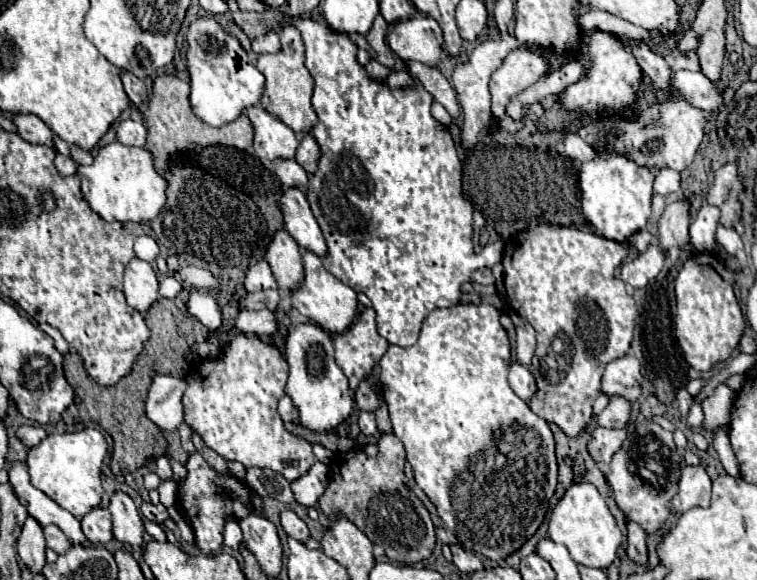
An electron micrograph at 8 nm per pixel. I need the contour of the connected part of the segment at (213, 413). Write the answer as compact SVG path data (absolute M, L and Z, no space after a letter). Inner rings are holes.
M238 333L226 351L212 365L200 365L186 377L184 391L184 421L198 433L204 443L226 461L238 461L246 469L268 467L288 481L304 475L314 463L312 445L304 437L286 431L278 413L278 401L286 393L288 363L276 347L262 343L256 337Z

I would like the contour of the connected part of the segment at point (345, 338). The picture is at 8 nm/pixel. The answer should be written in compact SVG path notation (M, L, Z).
M364 309L356 323L352 323L344 333L332 335L332 341L336 349L336 363L348 377L352 391L372 373L374 365L388 349L388 341L376 331L374 309Z

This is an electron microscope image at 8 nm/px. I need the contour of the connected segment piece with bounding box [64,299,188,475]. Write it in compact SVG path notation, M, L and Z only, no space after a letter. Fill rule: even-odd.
M158 299L146 311L144 319L146 319L146 325L150 329L150 339L144 343L142 355L138 355L138 359L134 361L130 375L124 375L112 387L98 387L98 383L92 377L88 377L88 373L82 365L82 357L74 349L70 349L64 355L64 371L66 371L68 383L74 387L80 421L84 423L92 421L102 425L102 429L106 429L114 440L114 451L110 466L115 475L131 473L134 469L146 465L148 461L166 455L166 441L162 437L162 431L146 417L144 401L146 401L148 387L152 383L154 371L160 371L160 373L166 373L166 375L184 375L186 373L184 353L188 351L188 341L178 333L178 325L176 325L176 319L174 319L174 313L172 313L174 307L176 305L174 305L172 299Z

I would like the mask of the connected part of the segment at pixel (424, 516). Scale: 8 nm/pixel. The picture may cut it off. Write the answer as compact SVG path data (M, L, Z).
M382 435L378 441L378 455L376 457L368 457L364 451L360 449L350 449L346 453L340 453L332 459L332 463L328 465L328 477L330 483L324 491L324 495L318 499L322 511L326 517L334 517L338 513L346 515L366 537L370 537L370 541L374 545L382 545L386 551L386 557L390 561L398 561L398 563L418 563L424 561L432 555L434 543L436 543L436 533L434 533L434 523L430 519L428 509L424 507L424 503L408 489L406 485L406 475L404 475L404 465L406 465L406 453L404 453L404 445L396 435Z

